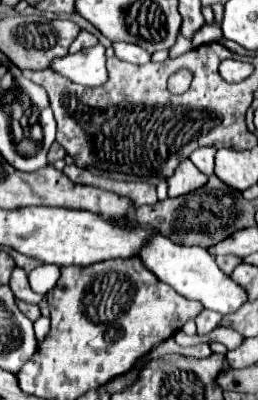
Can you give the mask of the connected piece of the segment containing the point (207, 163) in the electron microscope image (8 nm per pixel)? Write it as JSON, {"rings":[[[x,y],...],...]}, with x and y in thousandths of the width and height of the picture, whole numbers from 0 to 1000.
{"rings":[[[775,368],[767,378],[752,378],[736,388],[736,398],[760,418],[775,418],[775,428],[791,428],[798,438],[822,438],[829,433],[829,388],[837,388],[829,368]]]}

